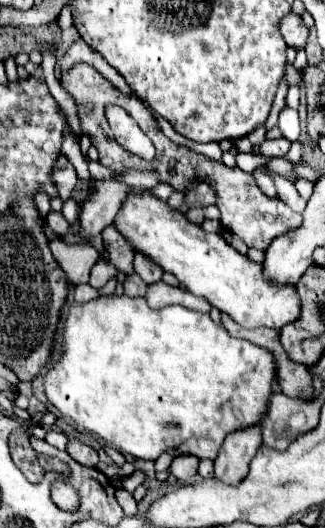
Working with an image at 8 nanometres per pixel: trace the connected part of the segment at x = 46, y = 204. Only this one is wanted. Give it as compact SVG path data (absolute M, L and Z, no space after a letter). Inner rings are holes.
M40 189L35 196L35 204L43 218L45 218L51 210L50 200L43 189Z

